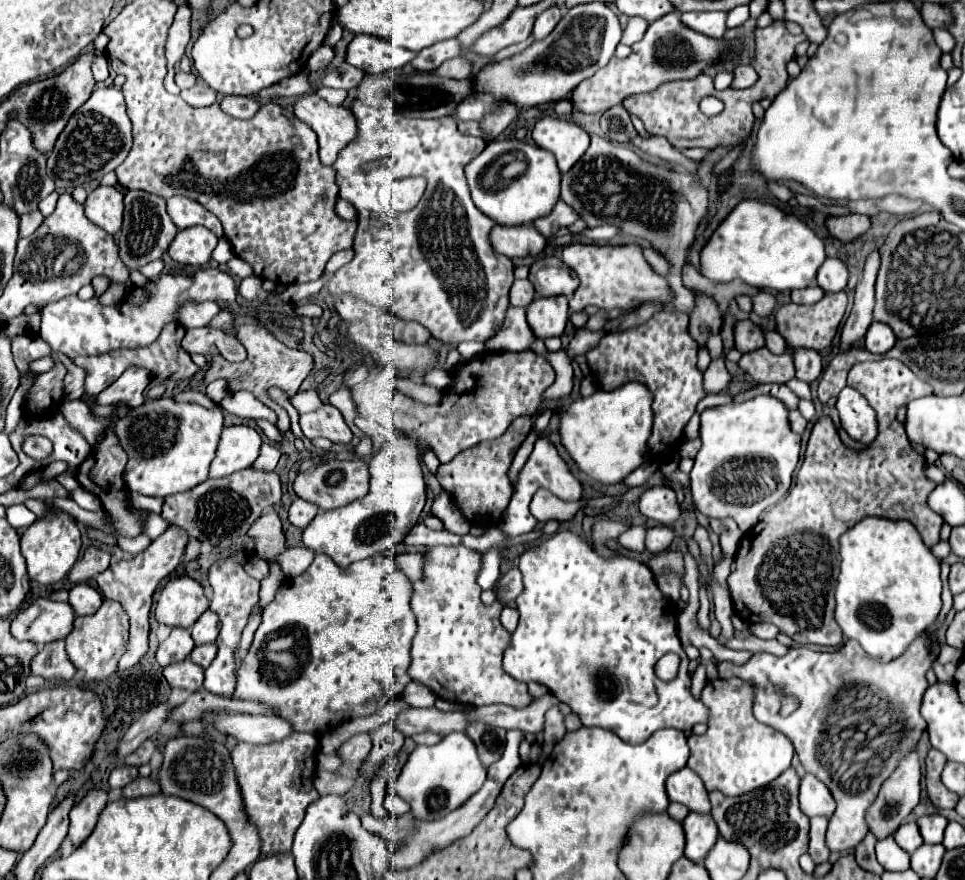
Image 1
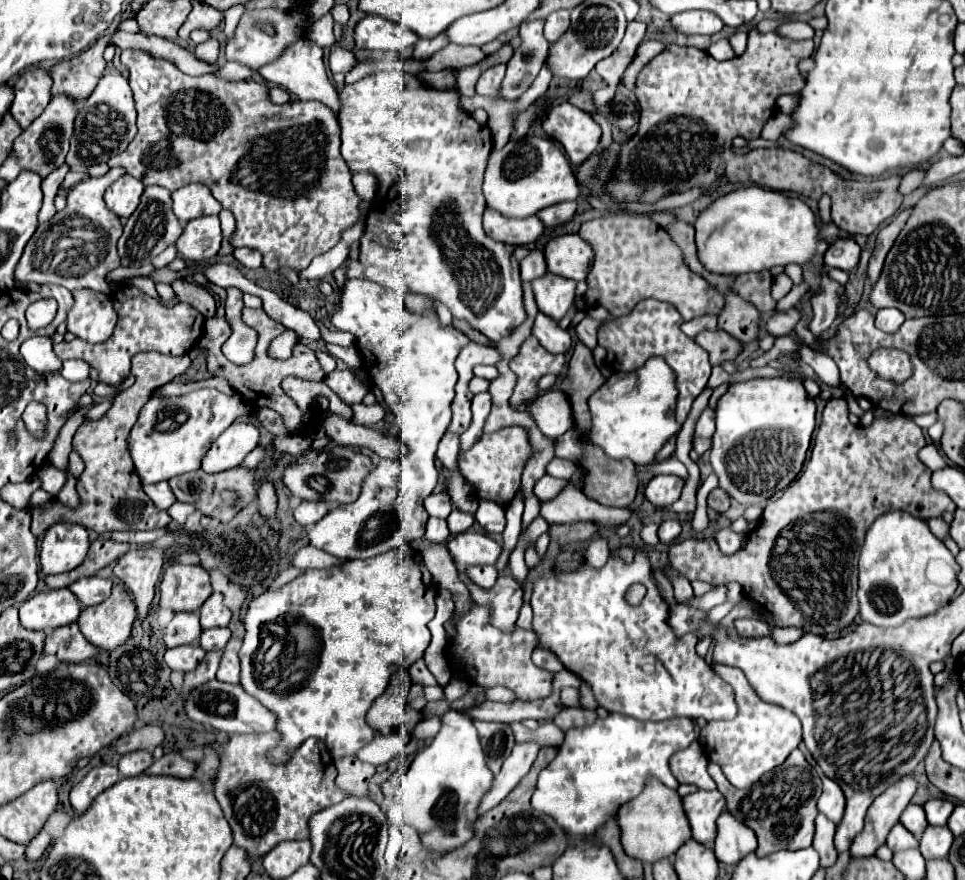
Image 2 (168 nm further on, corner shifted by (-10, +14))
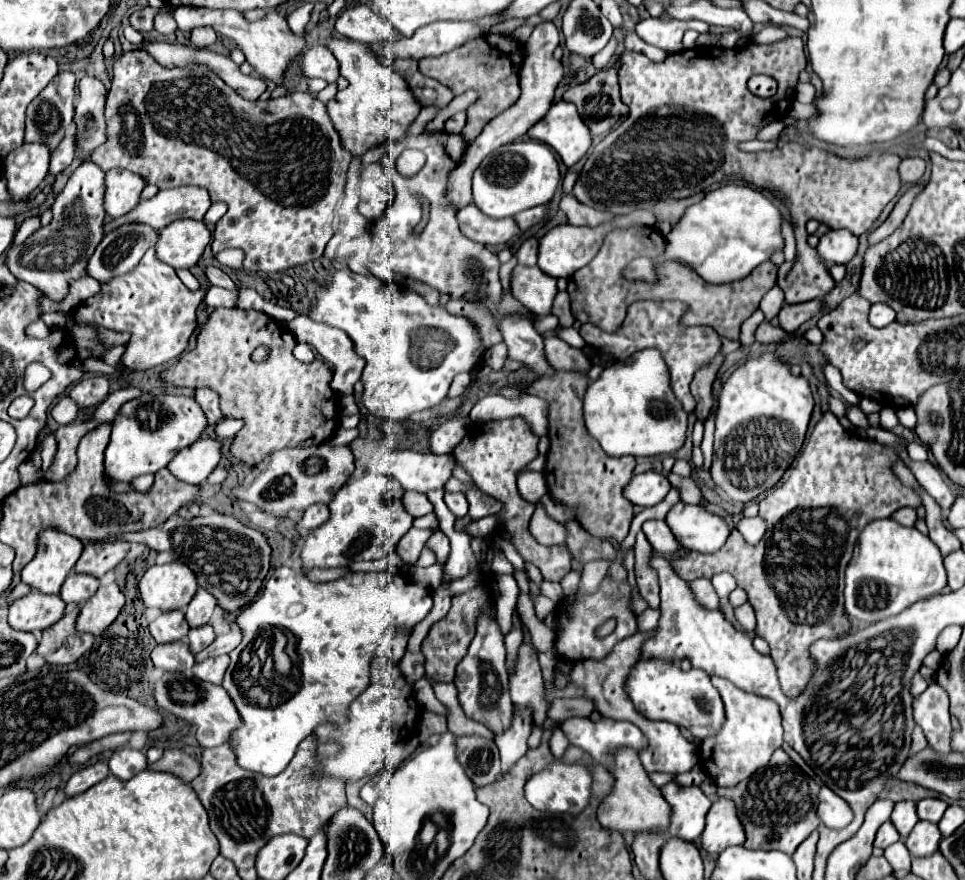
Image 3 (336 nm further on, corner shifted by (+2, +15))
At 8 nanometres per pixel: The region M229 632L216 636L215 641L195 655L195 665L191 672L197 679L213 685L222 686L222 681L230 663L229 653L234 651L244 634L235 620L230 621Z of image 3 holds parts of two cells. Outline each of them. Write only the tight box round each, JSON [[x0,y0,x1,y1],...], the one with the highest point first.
[[194,620,244,663],[191,655,230,686]]

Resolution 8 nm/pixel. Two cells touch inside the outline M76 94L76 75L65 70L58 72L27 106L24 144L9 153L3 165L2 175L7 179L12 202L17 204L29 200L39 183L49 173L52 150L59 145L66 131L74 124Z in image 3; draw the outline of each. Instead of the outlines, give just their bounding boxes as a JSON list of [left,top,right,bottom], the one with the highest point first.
[[24,71,77,150],[2,142,52,204]]

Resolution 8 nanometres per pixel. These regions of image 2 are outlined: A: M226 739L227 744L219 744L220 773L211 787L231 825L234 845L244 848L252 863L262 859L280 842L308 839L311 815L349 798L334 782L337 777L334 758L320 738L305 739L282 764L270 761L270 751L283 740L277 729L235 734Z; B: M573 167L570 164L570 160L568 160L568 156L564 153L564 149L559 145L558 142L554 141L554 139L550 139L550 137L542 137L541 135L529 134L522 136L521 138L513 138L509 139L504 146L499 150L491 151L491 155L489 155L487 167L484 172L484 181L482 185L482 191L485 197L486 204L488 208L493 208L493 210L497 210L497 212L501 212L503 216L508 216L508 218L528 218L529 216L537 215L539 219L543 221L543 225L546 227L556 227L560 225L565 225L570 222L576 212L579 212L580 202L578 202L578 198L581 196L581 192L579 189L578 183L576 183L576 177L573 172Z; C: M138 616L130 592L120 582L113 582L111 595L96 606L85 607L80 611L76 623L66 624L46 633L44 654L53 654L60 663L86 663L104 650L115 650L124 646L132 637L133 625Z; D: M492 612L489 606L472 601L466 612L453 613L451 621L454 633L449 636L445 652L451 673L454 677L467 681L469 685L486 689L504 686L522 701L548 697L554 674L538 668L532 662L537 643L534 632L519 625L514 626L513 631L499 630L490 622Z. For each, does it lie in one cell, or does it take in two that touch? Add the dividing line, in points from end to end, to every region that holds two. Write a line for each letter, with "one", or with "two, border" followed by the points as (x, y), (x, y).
A: one
B: two, border (577, 201), (559, 201), (543, 207), (537, 214)
C: two, border (76, 623), (82, 635), (99, 651)
D: one

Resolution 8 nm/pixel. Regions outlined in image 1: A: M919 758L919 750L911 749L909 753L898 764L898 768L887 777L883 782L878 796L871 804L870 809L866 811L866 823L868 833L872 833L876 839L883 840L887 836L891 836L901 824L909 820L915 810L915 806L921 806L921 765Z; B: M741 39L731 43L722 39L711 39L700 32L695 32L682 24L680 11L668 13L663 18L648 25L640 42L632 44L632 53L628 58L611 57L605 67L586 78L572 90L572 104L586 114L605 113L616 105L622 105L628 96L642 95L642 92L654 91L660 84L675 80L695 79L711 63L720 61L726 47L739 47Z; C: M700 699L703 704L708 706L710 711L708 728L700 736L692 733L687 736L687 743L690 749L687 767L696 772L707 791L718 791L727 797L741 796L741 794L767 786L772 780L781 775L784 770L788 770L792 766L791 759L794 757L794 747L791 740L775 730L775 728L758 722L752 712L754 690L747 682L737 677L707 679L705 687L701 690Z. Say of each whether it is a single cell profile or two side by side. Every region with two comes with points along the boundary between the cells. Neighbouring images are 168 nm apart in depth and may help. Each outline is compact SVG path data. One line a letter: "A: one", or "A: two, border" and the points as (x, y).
A: one
B: one
C: one

